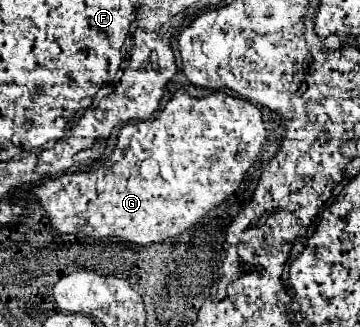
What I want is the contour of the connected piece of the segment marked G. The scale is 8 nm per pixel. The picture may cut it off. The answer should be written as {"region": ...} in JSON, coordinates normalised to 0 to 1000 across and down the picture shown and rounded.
{"region":[[[514,272],[486,278],[486,291],[464,309],[458,333],[442,346],[436,364],[408,364],[408,370],[364,370],[353,382],[342,382],[331,413],[325,413],[325,437],[319,456],[308,468],[308,480],[281,498],[264,523],[208,523],[208,529],[175,529],[108,572],[97,572],[86,584],[86,596],[97,602],[97,615],[114,627],[114,639],[125,645],[125,670],[142,688],[142,700],[158,719],[208,719],[208,725],[264,725],[264,731],[292,731],[292,725],[331,725],[342,737],[375,743],[375,749],[425,749],[425,743],[447,743],[458,731],[481,731],[497,725],[503,713],[514,713],[519,700],[531,700],[553,670],[564,670],[586,639],[597,639],[603,627],[614,627],[625,609],[642,602],[642,590],[653,590],[686,529],[686,517],[697,511],[692,498],[708,498],[731,434],[742,419],[733,370],[728,364],[725,339],[714,321],[692,315],[686,303],[669,297],[642,297],[625,278],[592,278],[581,297],[531,297]]]}

